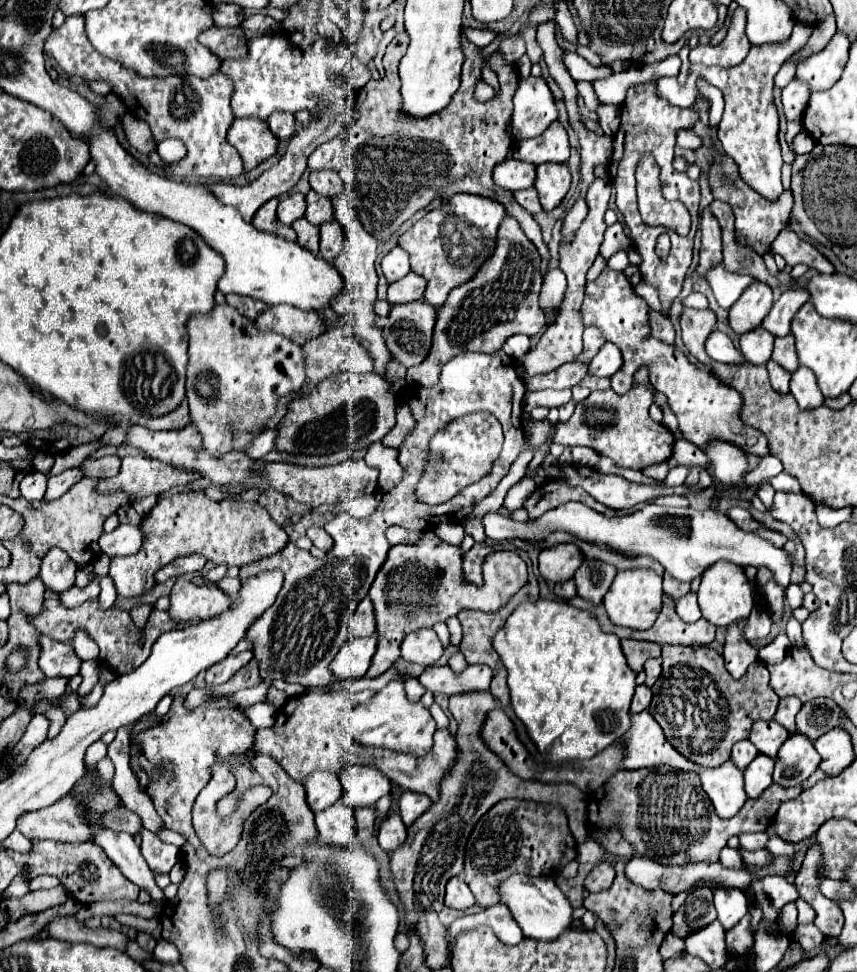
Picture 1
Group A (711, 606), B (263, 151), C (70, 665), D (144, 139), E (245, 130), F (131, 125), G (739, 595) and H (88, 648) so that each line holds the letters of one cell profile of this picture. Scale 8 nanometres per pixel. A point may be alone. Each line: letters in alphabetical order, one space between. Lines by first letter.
A G
B E
C
D F
H

